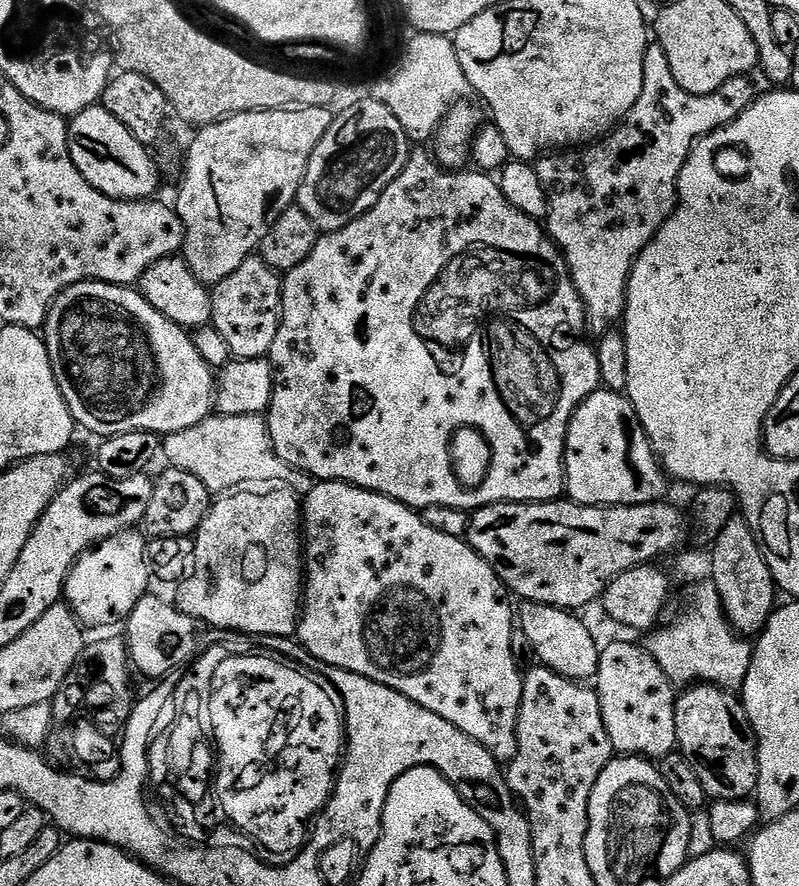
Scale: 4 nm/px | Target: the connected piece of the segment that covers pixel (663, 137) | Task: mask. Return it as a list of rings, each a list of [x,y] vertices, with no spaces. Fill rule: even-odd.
[[[649,43],[642,94],[619,127],[591,146],[544,154],[535,161],[548,192],[546,231],[568,263],[591,331],[603,334],[623,317],[634,262],[676,208],[680,171],[693,143],[734,122],[752,105],[750,81],[739,76],[714,94],[695,96],[674,82],[660,45]]]

